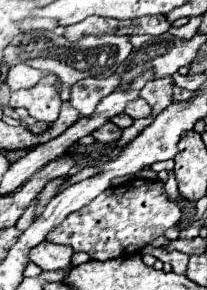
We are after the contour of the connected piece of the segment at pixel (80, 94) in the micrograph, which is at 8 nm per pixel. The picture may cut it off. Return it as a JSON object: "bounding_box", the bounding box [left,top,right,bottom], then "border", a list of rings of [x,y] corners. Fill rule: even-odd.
{"bounding_box":[70,74,120,116],"border":[[[112,74],[108,78],[86,78],[86,80],[80,80],[72,86],[72,96],[70,96],[70,102],[76,110],[80,110],[82,116],[90,116],[94,114],[94,108],[96,104],[112,94],[116,90],[116,86],[120,84],[120,76],[118,74]]]}

